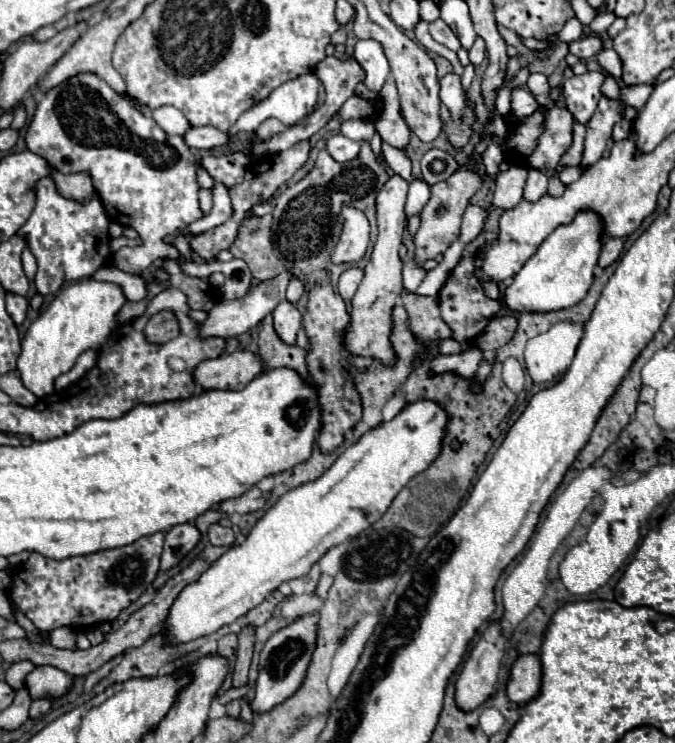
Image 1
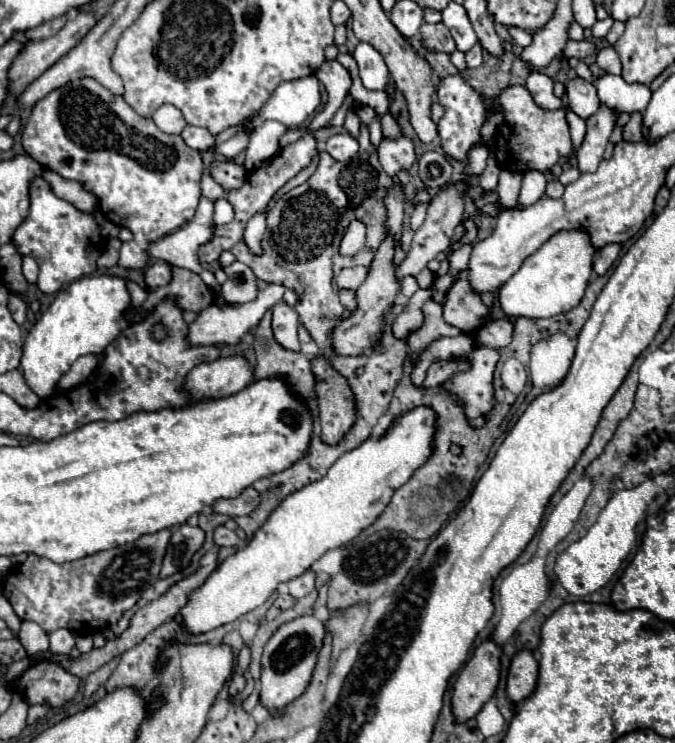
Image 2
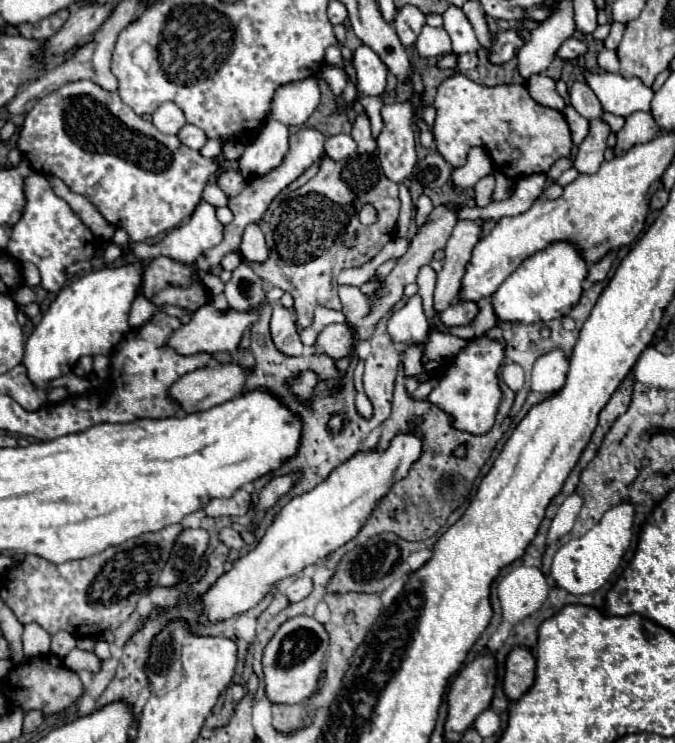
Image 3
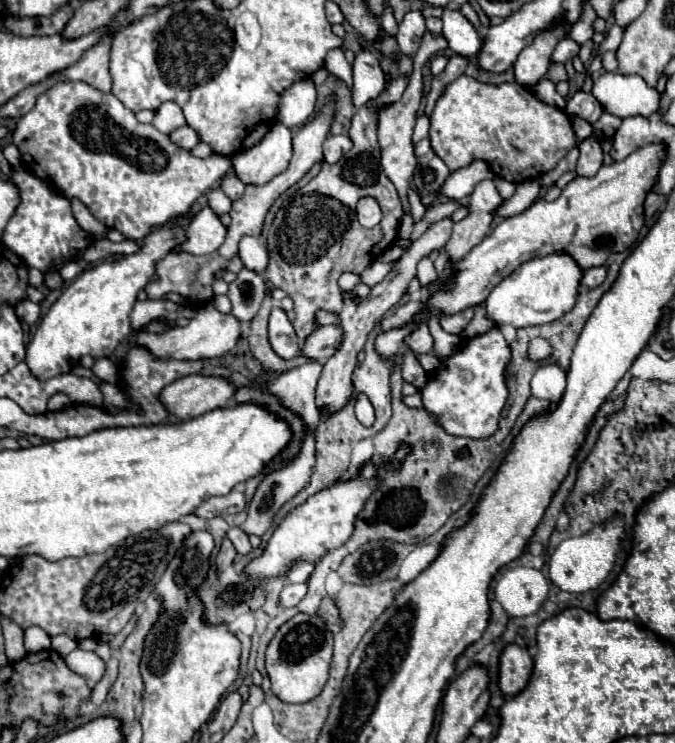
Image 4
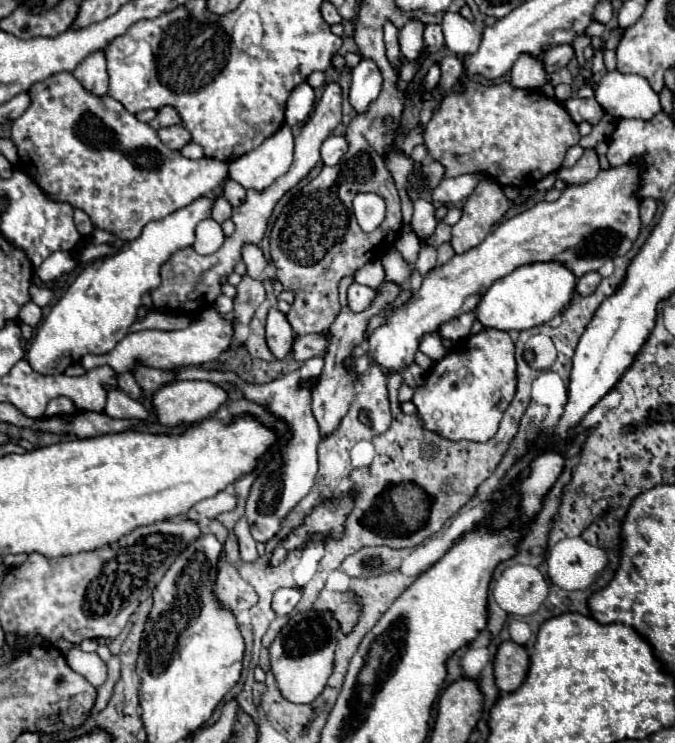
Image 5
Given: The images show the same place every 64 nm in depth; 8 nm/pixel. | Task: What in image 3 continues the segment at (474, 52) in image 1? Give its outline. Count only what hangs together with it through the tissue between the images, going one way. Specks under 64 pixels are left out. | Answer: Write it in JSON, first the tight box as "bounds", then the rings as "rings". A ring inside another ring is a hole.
{"bounds":[452,54,478,74],"rings":[[[460,54],[458,62],[452,70],[454,70],[454,74],[460,74],[460,72],[466,72],[468,68],[476,68],[476,64],[478,64],[476,54]]]}

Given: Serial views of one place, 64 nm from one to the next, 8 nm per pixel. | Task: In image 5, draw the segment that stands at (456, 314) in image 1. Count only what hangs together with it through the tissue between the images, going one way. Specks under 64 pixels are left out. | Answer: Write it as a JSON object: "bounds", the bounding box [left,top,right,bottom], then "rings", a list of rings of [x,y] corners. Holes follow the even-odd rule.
{"bounds":[440,312,474,342],"rings":[[[466,312],[446,324],[440,326],[440,336],[448,342],[460,342],[460,340],[466,340],[470,336],[470,328],[474,324],[474,312]]]}

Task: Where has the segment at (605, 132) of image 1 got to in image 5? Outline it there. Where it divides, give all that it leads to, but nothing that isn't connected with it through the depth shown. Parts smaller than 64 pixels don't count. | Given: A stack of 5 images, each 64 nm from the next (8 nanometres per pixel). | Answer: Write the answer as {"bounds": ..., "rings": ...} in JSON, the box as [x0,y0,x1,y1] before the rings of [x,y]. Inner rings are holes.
{"bounds":[556,150,598,186],"rings":[[[584,150],[584,156],[572,166],[572,168],[560,168],[556,172],[558,180],[562,180],[566,186],[586,184],[598,176],[598,156],[594,150]]]}

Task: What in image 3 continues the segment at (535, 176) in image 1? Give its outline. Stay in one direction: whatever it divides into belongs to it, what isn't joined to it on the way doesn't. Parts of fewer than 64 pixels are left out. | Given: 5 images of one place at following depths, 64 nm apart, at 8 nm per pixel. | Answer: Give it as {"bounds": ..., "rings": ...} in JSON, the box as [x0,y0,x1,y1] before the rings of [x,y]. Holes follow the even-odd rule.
{"bounds":[458,174,546,220],"rings":[[[532,174],[530,178],[518,178],[516,188],[510,198],[492,202],[486,208],[476,208],[476,206],[464,206],[458,212],[458,218],[486,218],[486,220],[500,220],[504,216],[516,216],[526,212],[536,198],[542,196],[546,184],[544,174]]]}

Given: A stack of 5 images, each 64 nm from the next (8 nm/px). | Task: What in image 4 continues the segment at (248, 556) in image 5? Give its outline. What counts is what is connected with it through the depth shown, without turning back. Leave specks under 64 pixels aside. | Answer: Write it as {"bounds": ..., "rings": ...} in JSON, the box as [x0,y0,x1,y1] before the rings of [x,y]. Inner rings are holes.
{"bounds":[228,526,252,556],"rings":[[[238,526],[230,528],[230,530],[228,530],[228,538],[230,538],[230,540],[232,540],[232,544],[236,546],[238,554],[242,554],[242,556],[248,556],[248,554],[252,552],[250,538],[248,538],[248,534],[246,534],[242,528],[238,528]]]}

